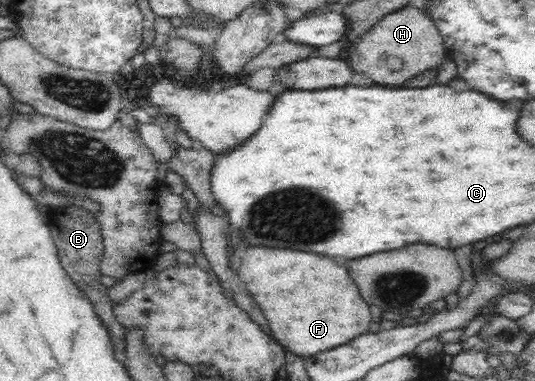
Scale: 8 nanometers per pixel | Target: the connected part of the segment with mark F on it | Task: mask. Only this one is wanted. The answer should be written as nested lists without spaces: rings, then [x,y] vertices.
[[[249,248],[241,258],[239,280],[257,296],[259,304],[269,308],[265,318],[275,330],[274,338],[293,354],[310,357],[337,348],[367,331],[372,321],[369,306],[361,300],[357,286],[347,280],[347,270],[333,264],[331,258],[271,248]]]

